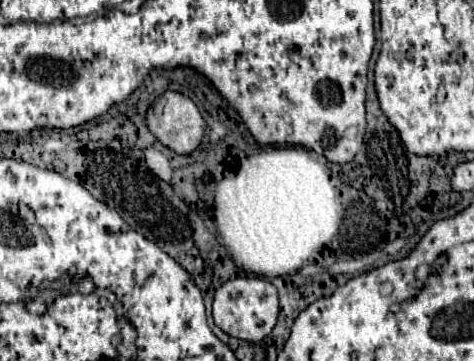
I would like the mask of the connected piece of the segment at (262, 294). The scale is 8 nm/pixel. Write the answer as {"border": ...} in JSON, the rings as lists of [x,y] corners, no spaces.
{"border":[[[240,276],[224,282],[214,292],[214,324],[222,328],[228,336],[246,342],[260,342],[276,326],[278,318],[278,292],[274,284],[258,276]]]}

